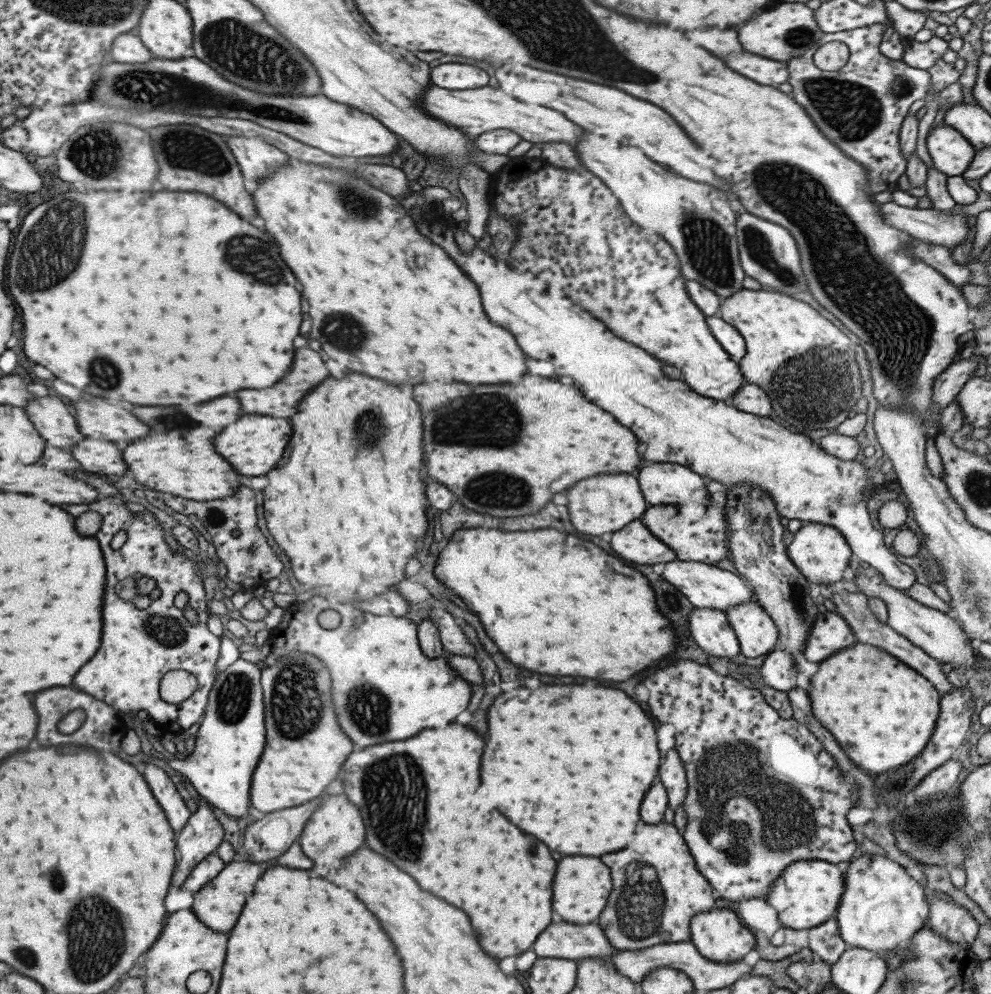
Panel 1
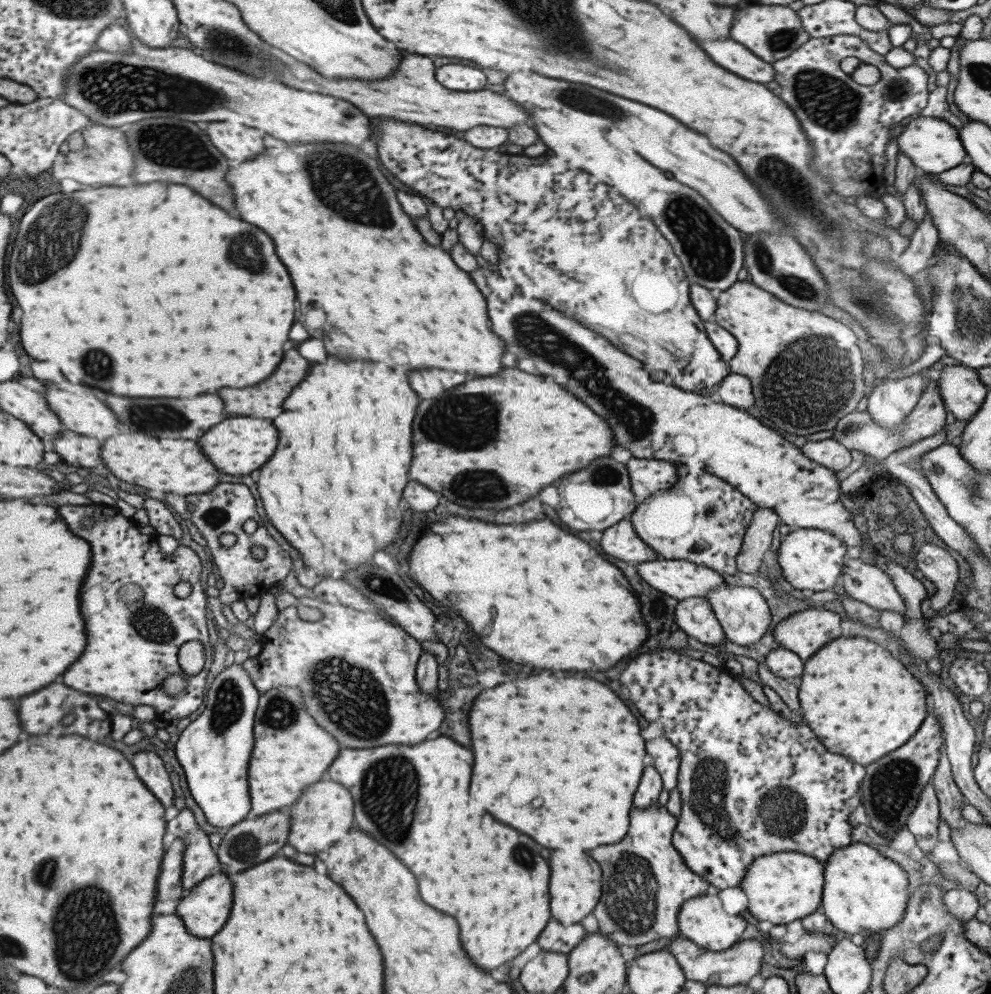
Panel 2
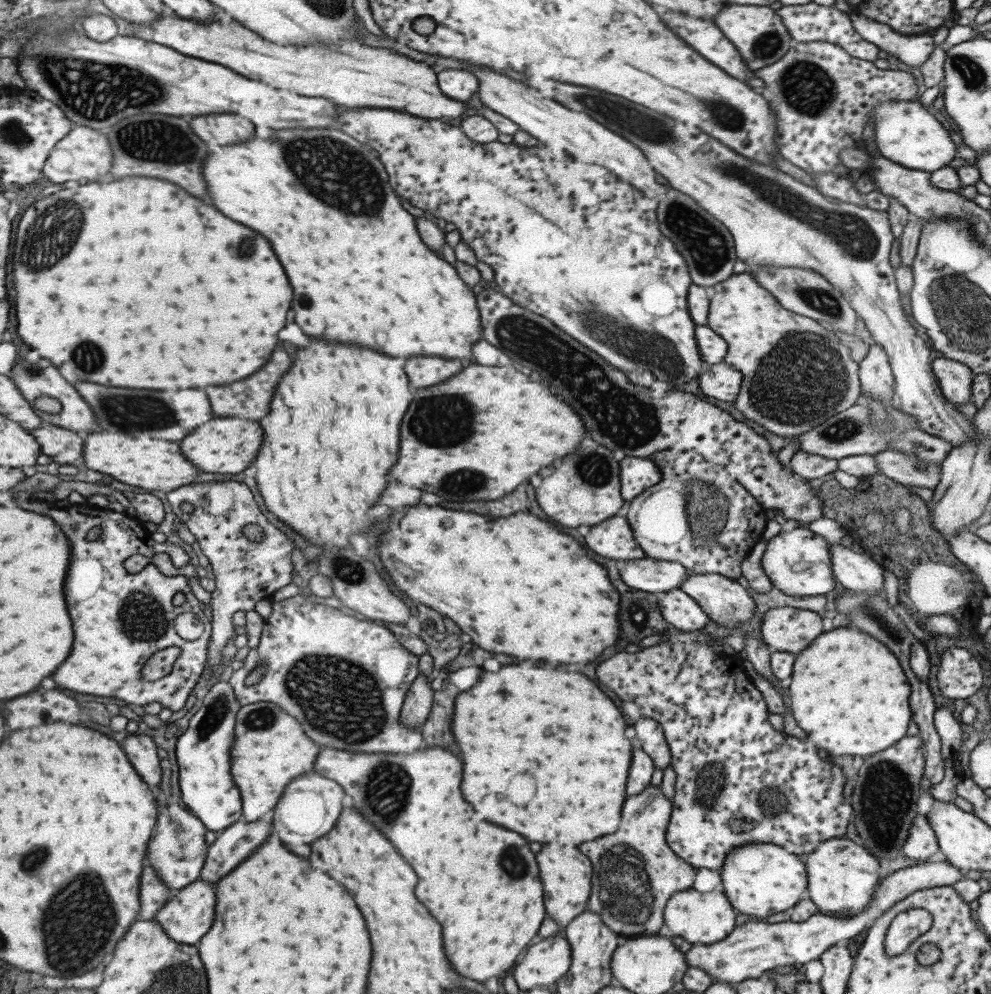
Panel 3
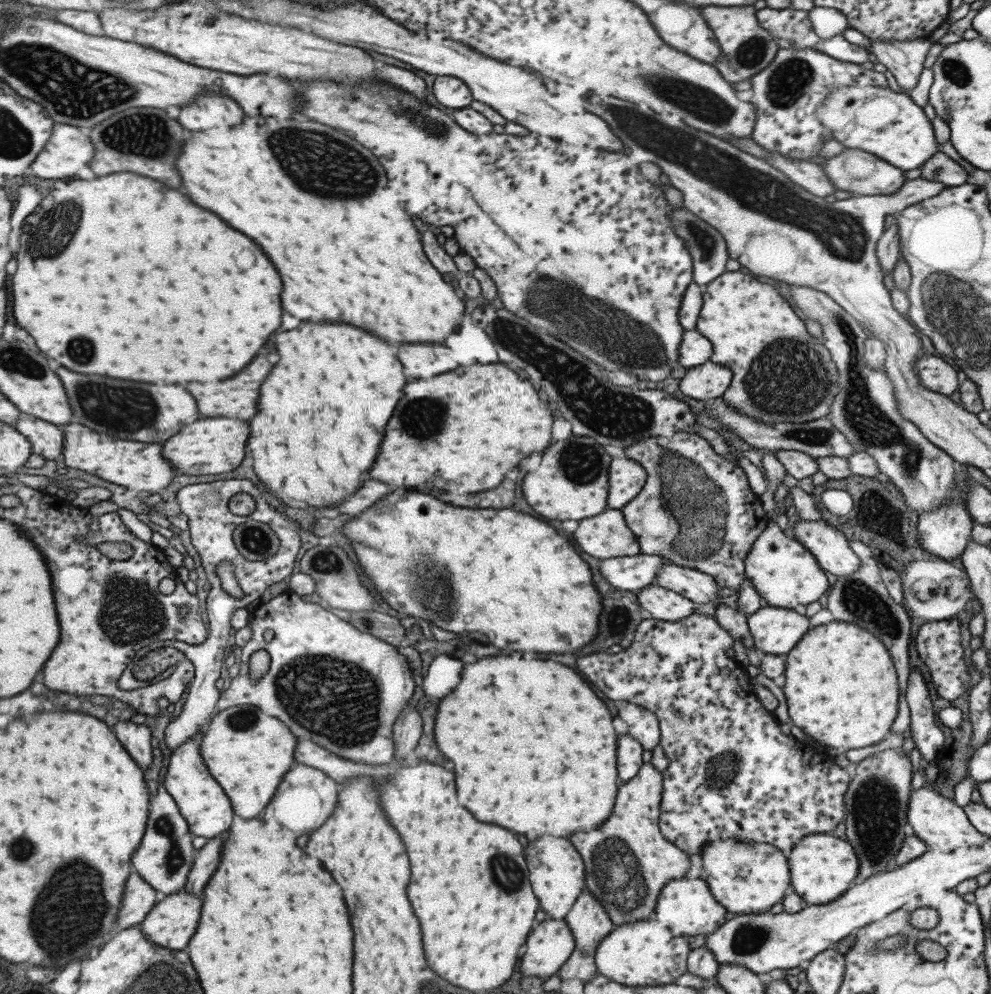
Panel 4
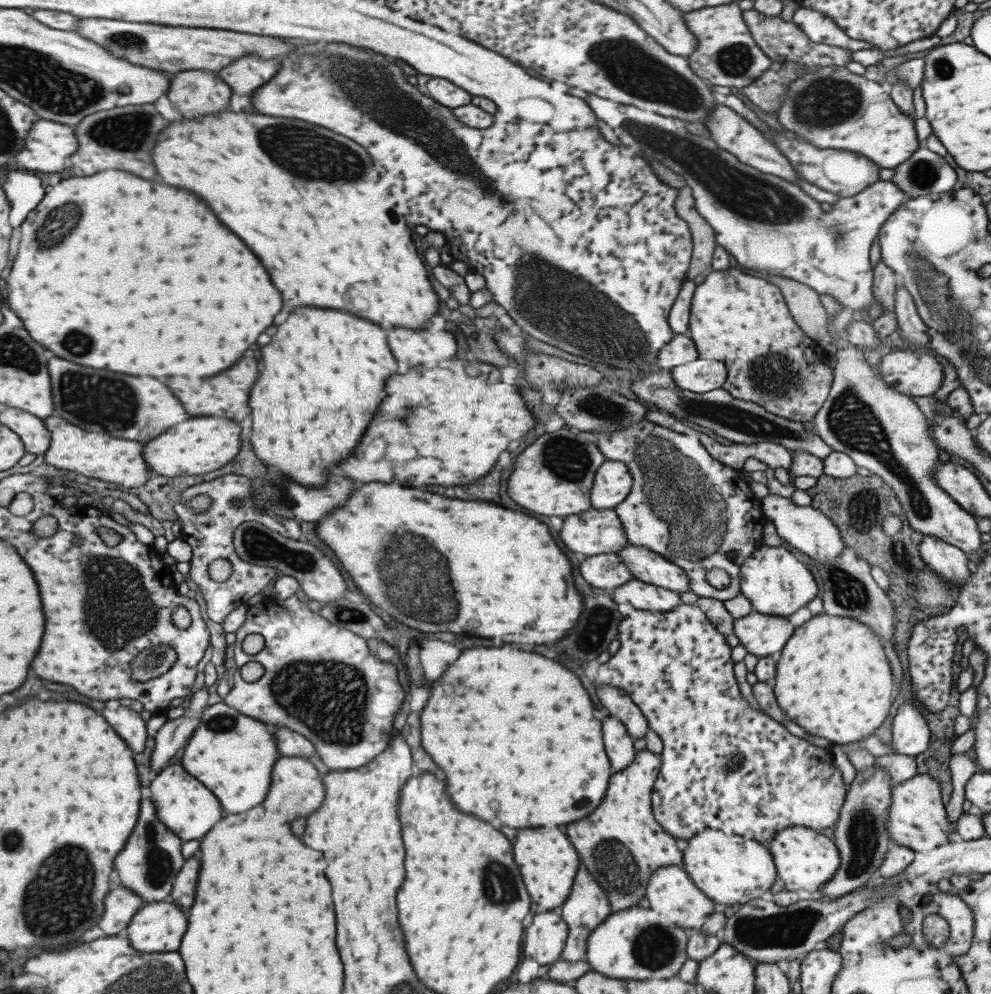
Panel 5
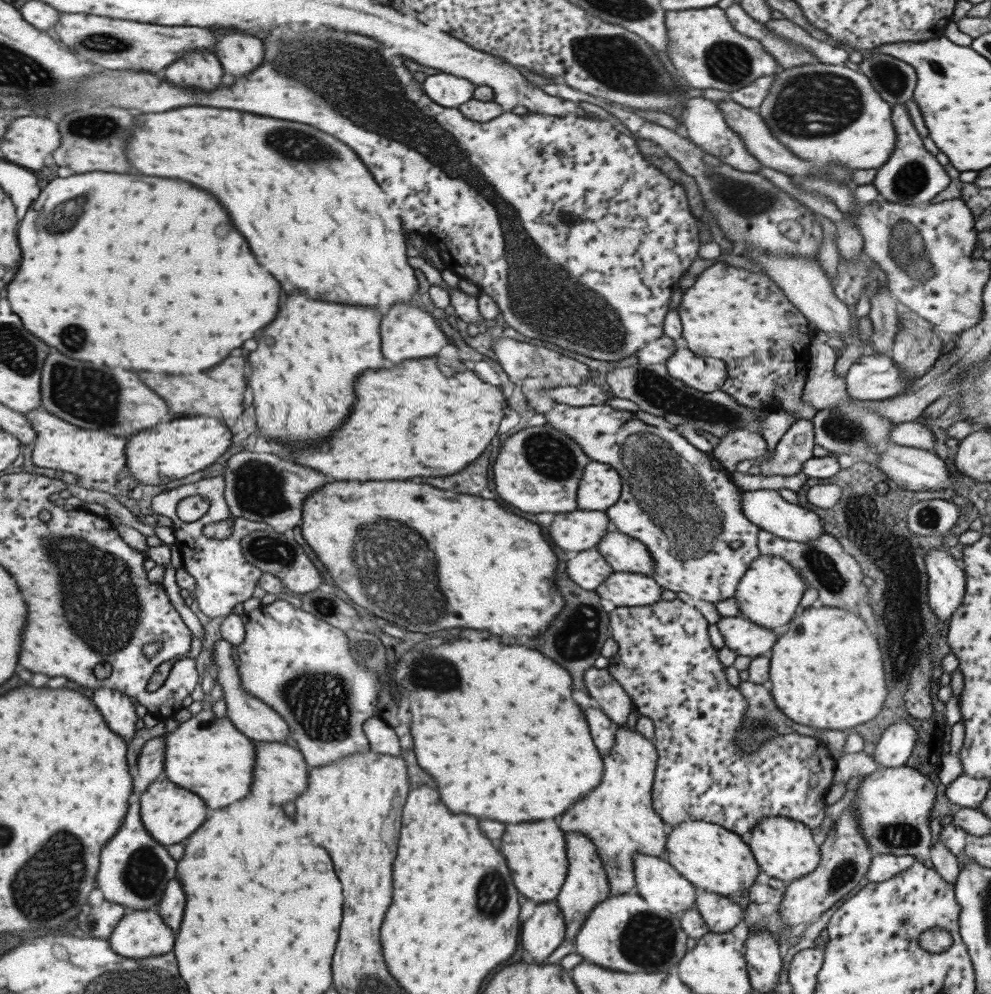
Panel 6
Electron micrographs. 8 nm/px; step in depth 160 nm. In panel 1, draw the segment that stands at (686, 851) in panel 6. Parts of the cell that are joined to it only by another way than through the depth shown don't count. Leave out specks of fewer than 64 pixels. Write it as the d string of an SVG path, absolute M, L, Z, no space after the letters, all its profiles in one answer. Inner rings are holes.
M797 860L785 867L777 880L772 882L764 901L777 912L783 928L810 929L833 918L844 890L844 872L836 864L823 860Z

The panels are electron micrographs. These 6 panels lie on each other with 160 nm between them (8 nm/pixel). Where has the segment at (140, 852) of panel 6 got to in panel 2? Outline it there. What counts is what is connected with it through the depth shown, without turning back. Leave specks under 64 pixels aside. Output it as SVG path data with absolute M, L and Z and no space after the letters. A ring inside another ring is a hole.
M181 809L175 818L167 820L165 832L165 841L178 838L185 845L180 872L180 885L183 889L191 890L201 880L217 872L218 854L210 847L208 835L199 829L189 809Z

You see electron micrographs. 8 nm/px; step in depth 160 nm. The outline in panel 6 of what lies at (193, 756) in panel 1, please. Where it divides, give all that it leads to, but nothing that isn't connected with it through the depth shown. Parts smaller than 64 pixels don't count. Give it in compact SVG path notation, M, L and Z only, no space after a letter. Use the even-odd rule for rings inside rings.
M162 776L147 786L143 793L139 794L140 819L148 835L157 843L167 848L167 844L177 844L185 840L197 826L205 820L206 806L204 802L193 794L173 783L169 783Z

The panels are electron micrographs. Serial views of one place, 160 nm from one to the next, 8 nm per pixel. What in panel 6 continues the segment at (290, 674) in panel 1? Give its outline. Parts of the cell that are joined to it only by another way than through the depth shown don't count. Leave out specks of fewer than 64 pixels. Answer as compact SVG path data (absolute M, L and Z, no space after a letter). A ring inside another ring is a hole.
M201 709L189 720L179 724L173 732L165 733L163 741L162 777L196 794L207 809L223 808L249 792L253 782L254 742L239 733L227 717L217 719L212 710Z

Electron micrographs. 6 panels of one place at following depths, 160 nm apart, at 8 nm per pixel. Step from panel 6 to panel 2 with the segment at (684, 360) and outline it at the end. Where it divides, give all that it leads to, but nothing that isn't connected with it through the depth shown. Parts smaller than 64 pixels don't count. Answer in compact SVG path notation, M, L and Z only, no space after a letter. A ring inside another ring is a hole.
M729 373L713 388L714 398L719 402L746 410L753 406L750 380L742 375Z

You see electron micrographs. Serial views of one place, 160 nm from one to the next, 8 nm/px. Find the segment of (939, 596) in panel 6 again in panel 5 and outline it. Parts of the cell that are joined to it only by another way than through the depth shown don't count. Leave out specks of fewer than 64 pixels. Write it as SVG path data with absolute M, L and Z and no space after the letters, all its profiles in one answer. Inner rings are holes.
M928 534L923 535L918 548L926 569L938 574L948 584L960 588L970 576L972 570L960 548Z

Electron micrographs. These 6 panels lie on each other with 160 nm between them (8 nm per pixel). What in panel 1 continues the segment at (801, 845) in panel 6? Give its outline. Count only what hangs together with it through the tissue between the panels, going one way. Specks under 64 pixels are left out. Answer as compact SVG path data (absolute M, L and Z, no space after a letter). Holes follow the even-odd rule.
M861 854L844 872L844 890L841 893L836 914L839 936L848 947L859 947L883 955L893 948L905 948L909 939L928 922L928 904L921 888L903 867L879 854Z

